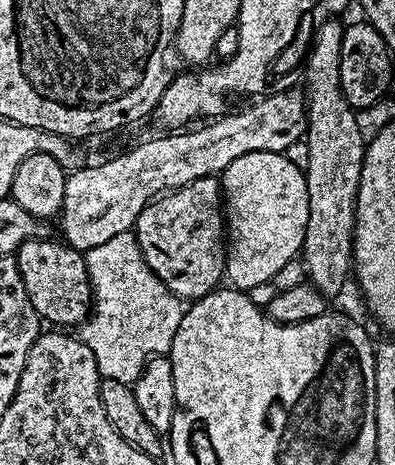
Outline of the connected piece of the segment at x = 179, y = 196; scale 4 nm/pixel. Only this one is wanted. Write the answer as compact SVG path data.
M218 176L193 179L185 187L156 197L135 220L133 232L145 263L170 293L184 299L198 299L224 280L225 202Z

